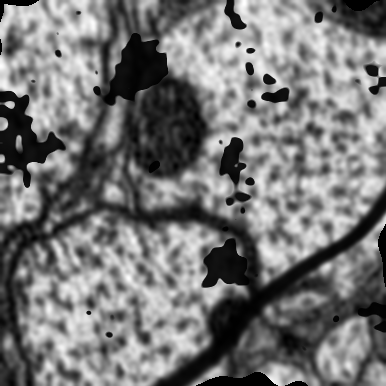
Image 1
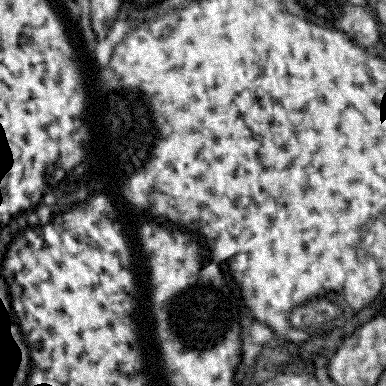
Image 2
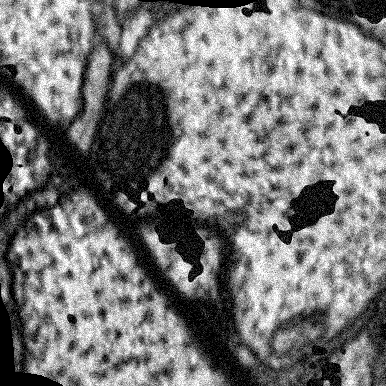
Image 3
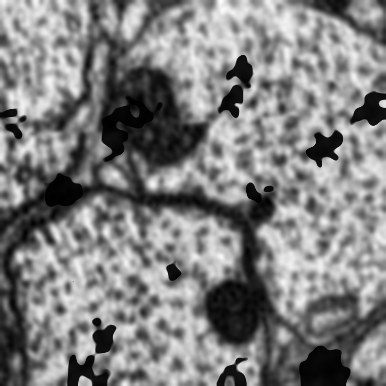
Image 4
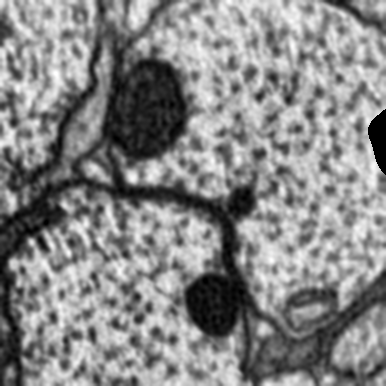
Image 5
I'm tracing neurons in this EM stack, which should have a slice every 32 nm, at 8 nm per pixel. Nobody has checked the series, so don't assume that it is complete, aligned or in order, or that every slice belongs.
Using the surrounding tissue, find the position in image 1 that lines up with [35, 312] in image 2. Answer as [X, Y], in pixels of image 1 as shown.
[36, 325]

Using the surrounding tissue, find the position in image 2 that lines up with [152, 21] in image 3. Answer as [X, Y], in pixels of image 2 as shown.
[129, 28]

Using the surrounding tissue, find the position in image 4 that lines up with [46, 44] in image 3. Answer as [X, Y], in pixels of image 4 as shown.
[47, 32]

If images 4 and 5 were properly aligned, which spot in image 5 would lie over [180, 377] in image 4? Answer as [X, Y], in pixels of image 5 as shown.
[174, 385]

